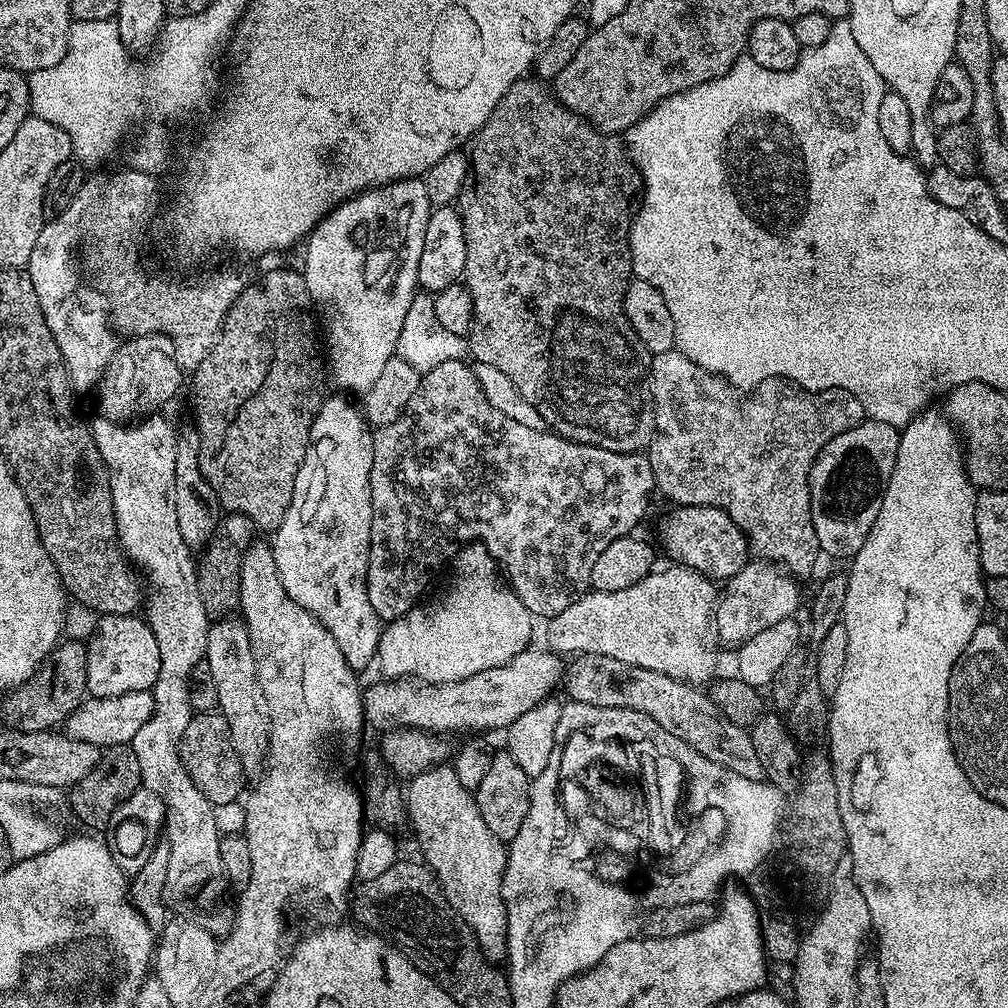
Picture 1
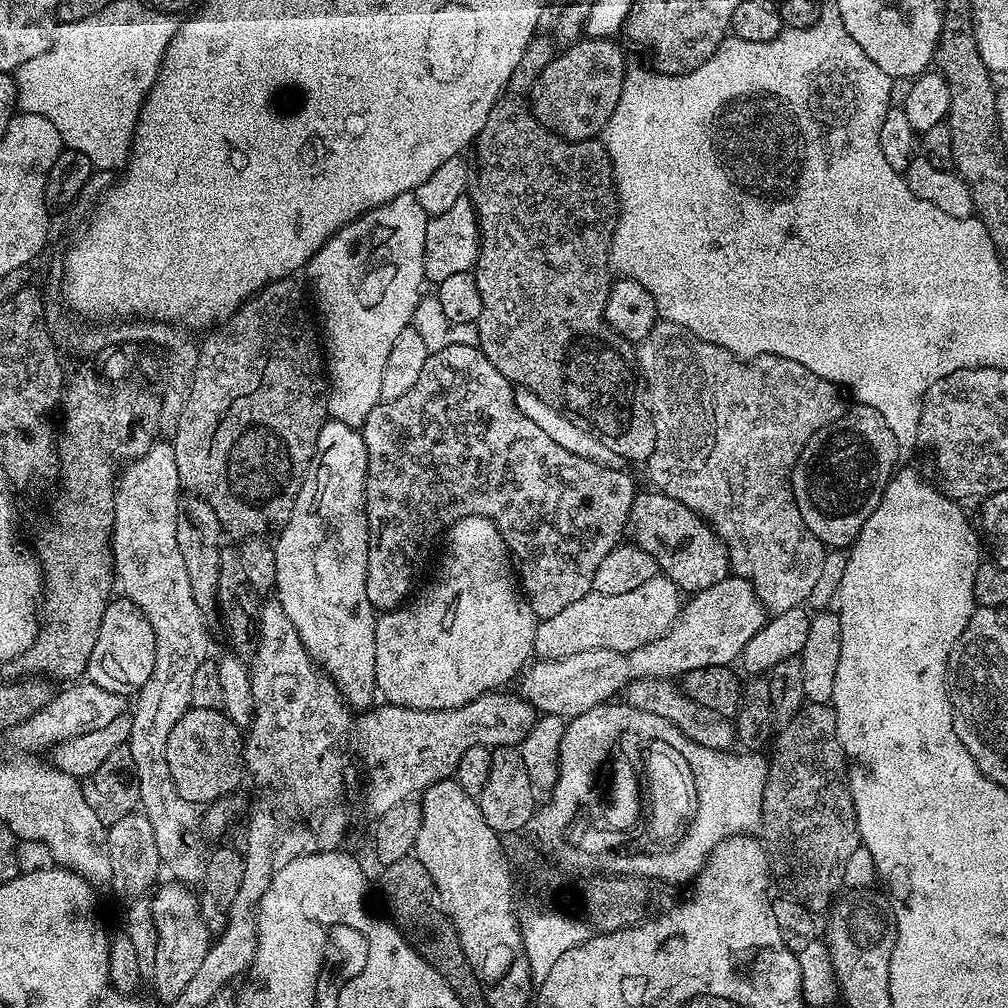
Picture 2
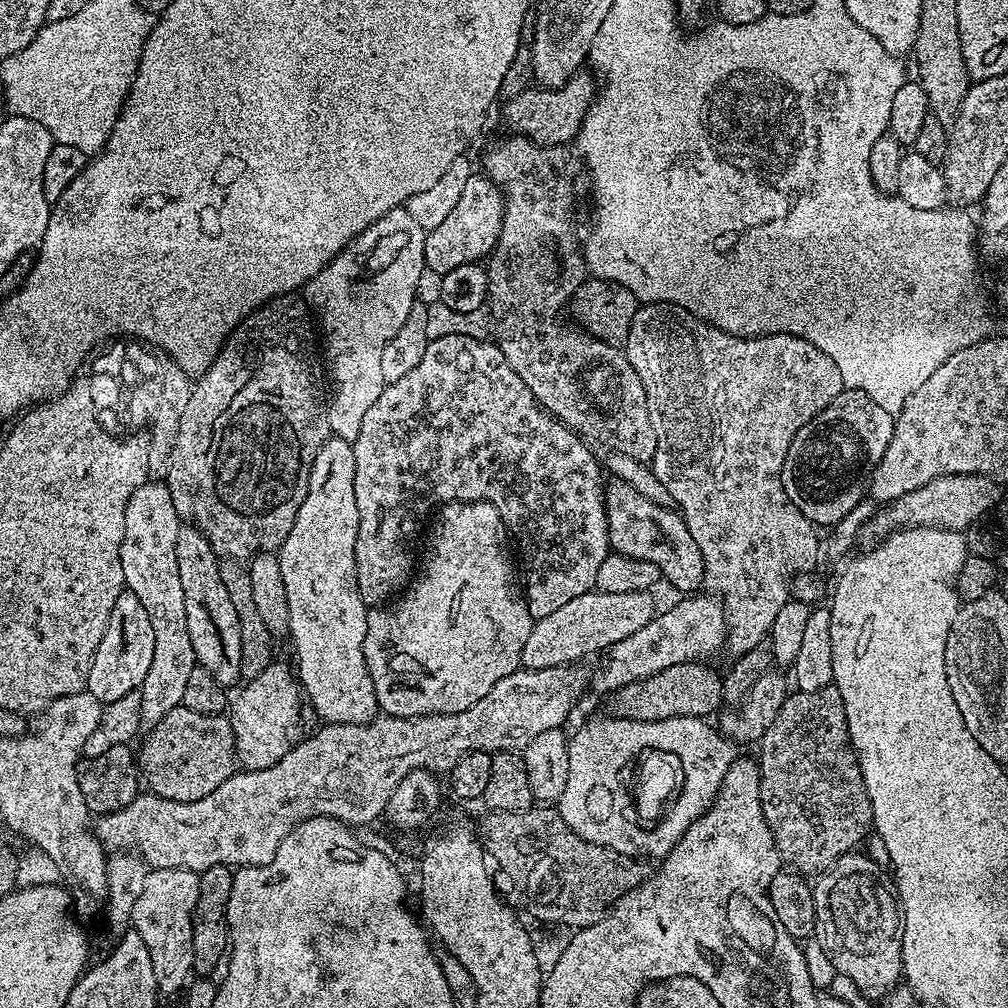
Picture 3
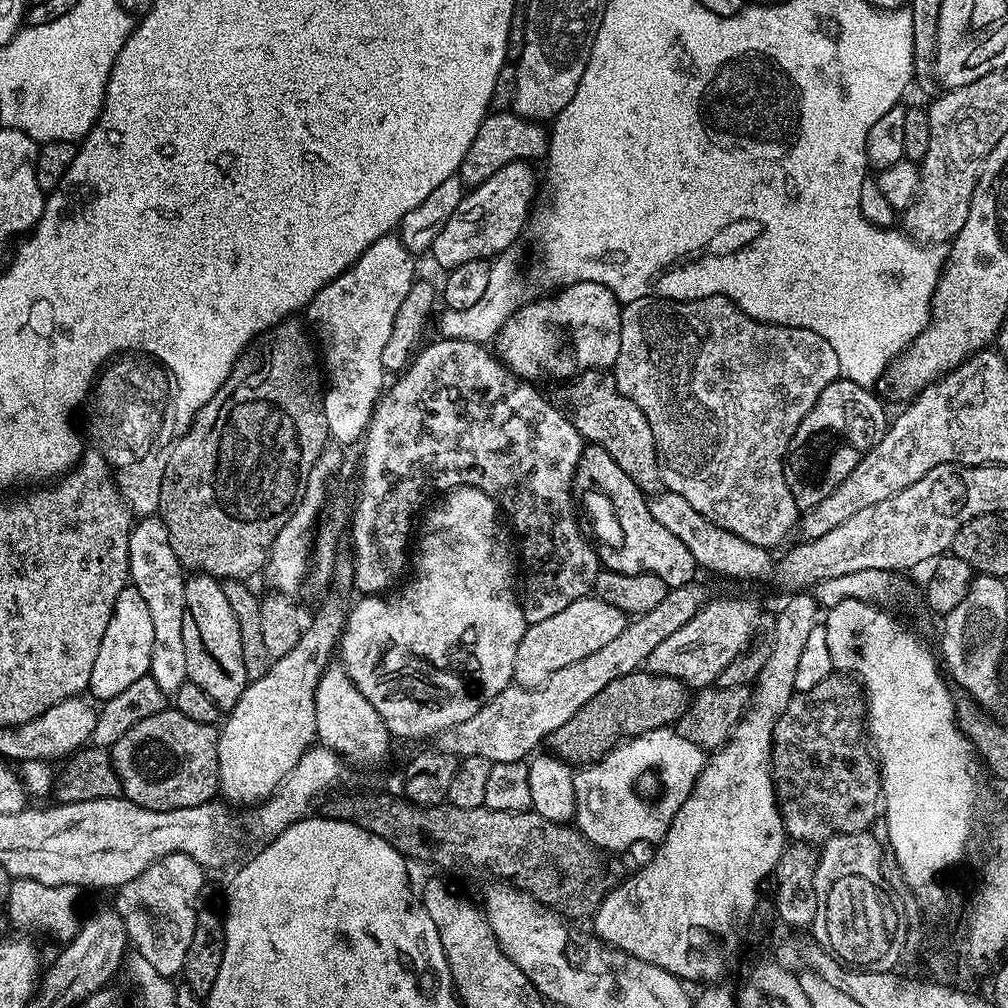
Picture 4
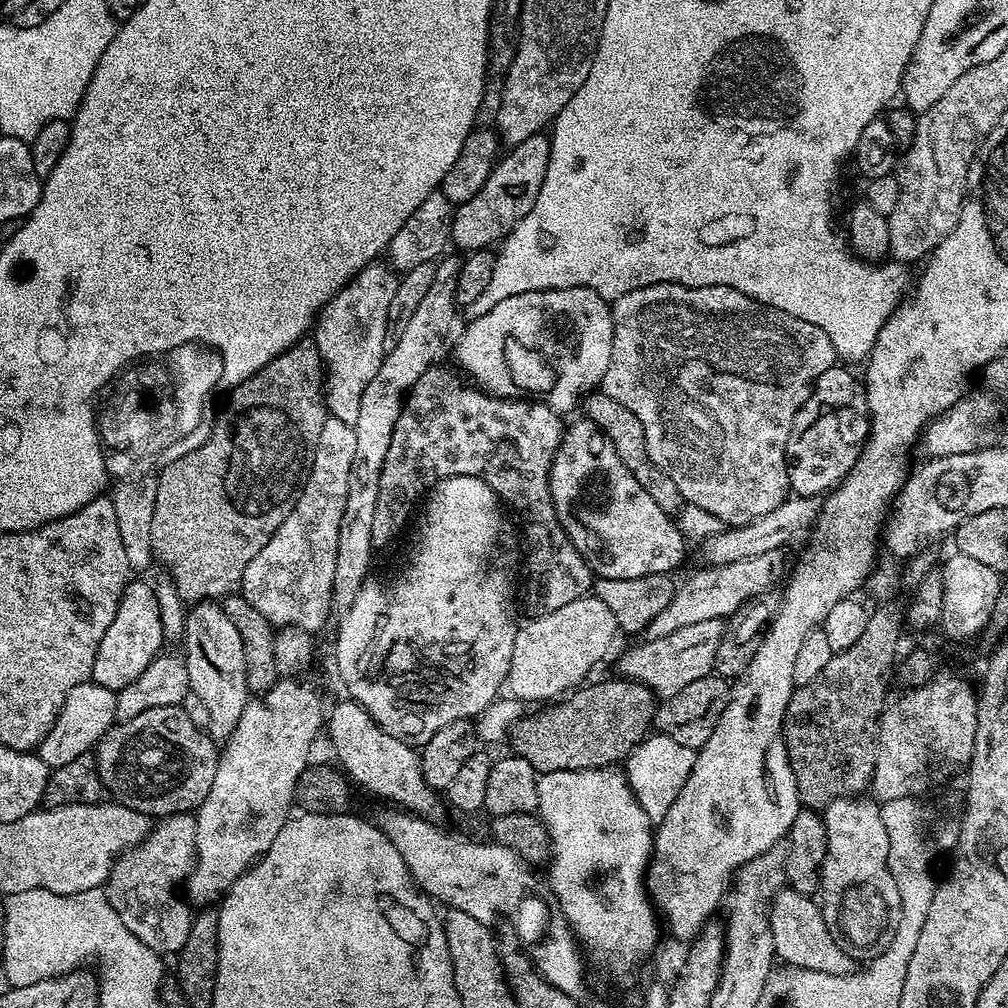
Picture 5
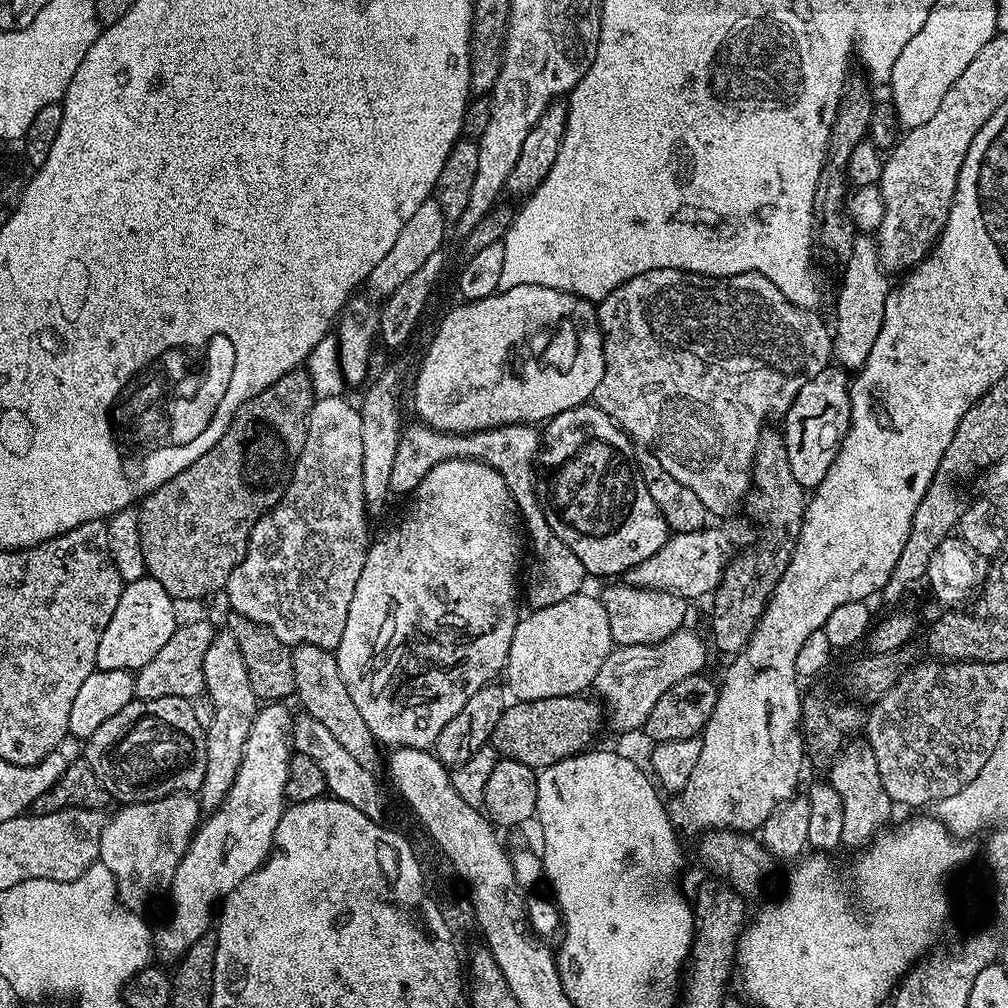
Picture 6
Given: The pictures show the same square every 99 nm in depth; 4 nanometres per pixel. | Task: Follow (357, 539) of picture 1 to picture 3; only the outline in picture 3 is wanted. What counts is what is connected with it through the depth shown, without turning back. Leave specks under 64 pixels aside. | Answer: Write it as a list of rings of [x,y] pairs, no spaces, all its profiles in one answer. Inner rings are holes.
[[[329,438],[318,450],[318,458],[314,458],[314,466],[310,470],[306,498],[302,506],[298,506],[298,514],[294,518],[294,526],[290,526],[290,534],[278,553],[282,566],[282,582],[286,582],[286,606],[290,606],[290,622],[287,635],[292,636],[292,644],[296,647],[296,668],[298,683],[303,695],[312,702],[313,708],[321,716],[324,724],[365,724],[378,714],[374,682],[370,678],[370,670],[366,666],[364,643],[366,642],[366,622],[370,611],[369,605],[362,602],[362,594],[358,594],[358,570],[356,569],[356,551],[354,542],[358,538],[358,502],[354,502],[354,450],[346,440]]]

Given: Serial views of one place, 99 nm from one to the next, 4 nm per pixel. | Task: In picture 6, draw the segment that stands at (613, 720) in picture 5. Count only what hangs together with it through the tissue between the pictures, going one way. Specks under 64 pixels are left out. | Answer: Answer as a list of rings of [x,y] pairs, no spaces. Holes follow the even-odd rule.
[[[588,694],[522,700],[509,703],[505,707],[498,724],[494,726],[490,743],[503,759],[522,762],[533,770],[539,770],[550,767],[554,762],[562,762],[566,758],[577,756],[579,752],[589,751],[593,747],[592,739],[600,732],[600,724],[602,728],[601,705]]]

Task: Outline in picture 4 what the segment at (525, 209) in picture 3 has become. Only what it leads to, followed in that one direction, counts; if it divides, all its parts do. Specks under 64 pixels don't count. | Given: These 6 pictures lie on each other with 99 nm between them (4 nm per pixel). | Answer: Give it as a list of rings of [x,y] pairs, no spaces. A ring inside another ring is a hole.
[[[589,370],[567,381],[554,395],[555,403],[561,412],[583,436],[588,444],[597,444],[604,448],[626,470],[626,474],[640,491],[655,494],[661,491],[660,463],[656,457],[654,430],[646,422],[646,414],[630,398],[626,398],[616,389],[616,378],[608,370]]]

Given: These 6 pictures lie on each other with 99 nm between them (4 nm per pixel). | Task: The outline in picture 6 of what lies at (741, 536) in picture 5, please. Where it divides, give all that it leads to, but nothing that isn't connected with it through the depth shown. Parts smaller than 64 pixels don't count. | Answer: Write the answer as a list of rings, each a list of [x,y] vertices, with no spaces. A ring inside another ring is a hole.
[[[705,526],[693,532],[677,532],[669,535],[668,540],[658,550],[658,554],[650,554],[646,562],[638,562],[626,574],[627,583],[639,588],[666,590],[695,602],[699,596],[707,597],[716,591],[724,568],[734,555],[732,536],[720,528]]]

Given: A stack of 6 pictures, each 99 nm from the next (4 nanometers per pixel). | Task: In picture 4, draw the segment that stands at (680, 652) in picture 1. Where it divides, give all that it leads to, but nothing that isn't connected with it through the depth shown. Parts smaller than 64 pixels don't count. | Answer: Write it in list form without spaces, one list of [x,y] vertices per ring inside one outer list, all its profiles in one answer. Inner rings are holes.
[[[585,598],[570,602],[566,610],[558,610],[558,614],[546,618],[546,622],[527,625],[522,642],[518,642],[518,658],[514,658],[515,683],[521,688],[537,688],[550,678],[550,674],[562,670],[562,666],[570,666],[570,662],[578,662],[594,654],[594,650],[602,650],[602,646],[607,646],[616,635],[622,634],[628,621],[629,617],[618,606]]]

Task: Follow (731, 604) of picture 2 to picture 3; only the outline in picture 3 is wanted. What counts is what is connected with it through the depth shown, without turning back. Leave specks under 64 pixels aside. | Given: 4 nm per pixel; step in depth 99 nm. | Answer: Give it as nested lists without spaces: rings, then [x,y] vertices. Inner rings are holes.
[[[685,595],[661,616],[660,613],[653,615],[651,622],[642,626],[642,630],[634,630],[630,638],[622,638],[622,642],[607,649],[605,660],[600,664],[600,673],[594,676],[594,688],[596,684],[598,691],[611,694],[630,682],[650,678],[669,666],[691,660],[703,661],[711,652],[718,651],[720,647],[723,649],[729,630],[723,603],[715,595],[700,595]]]

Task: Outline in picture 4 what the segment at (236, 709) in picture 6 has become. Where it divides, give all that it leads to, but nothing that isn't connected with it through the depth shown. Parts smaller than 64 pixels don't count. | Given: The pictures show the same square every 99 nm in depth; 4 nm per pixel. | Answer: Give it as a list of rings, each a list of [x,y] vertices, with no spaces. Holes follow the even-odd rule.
[[[192,574],[184,582],[184,617],[182,643],[186,645],[186,674],[221,710],[230,710],[242,698],[249,678],[242,663],[242,634],[238,634],[238,618],[226,599],[224,585],[215,576]]]

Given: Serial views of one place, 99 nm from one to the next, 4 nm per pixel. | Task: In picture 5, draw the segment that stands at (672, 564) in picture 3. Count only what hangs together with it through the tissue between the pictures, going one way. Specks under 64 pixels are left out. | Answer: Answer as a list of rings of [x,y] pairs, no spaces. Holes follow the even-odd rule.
[[[587,418],[569,423],[548,471],[550,494],[558,522],[579,545],[584,560],[599,578],[642,578],[650,574],[672,574],[684,560],[686,539],[680,533],[677,521],[638,486],[634,474],[626,470],[614,442],[599,426]]]

